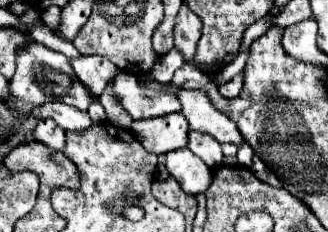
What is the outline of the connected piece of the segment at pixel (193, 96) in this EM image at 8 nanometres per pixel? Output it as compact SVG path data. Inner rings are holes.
M178 89L176 97L182 103L182 115L186 117L190 129L206 131L220 143L234 143L238 147L244 143L236 123L218 109L214 109L204 91Z

